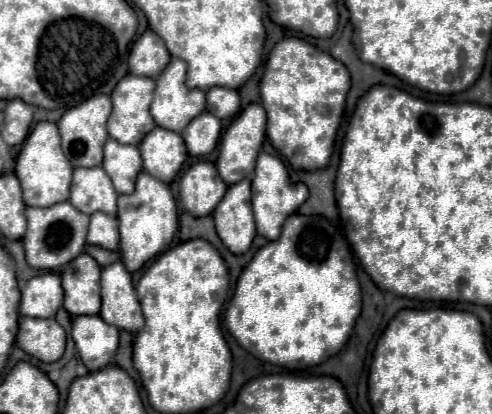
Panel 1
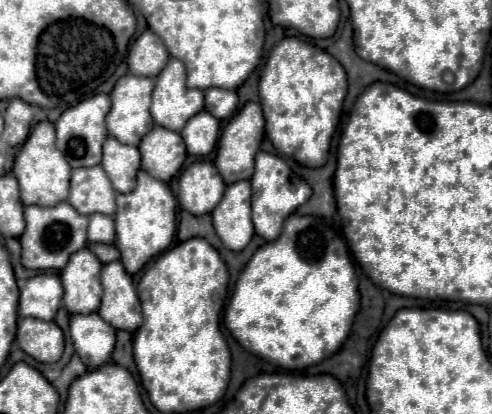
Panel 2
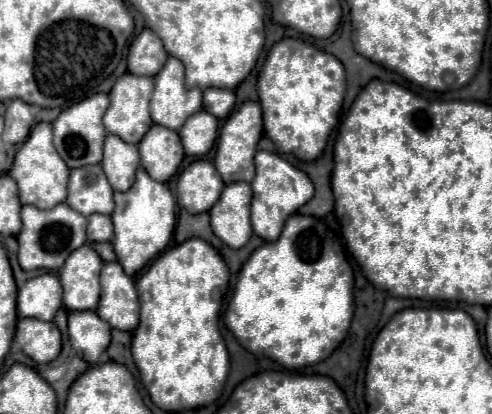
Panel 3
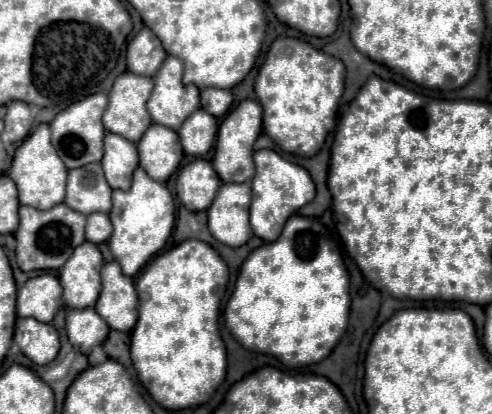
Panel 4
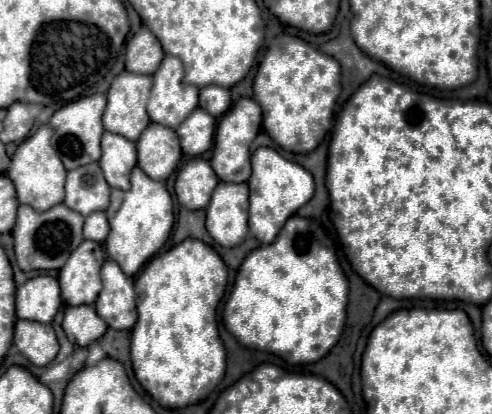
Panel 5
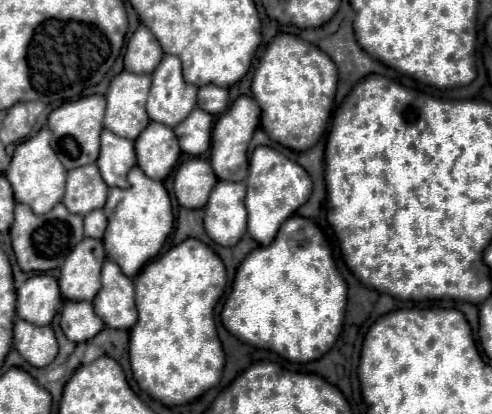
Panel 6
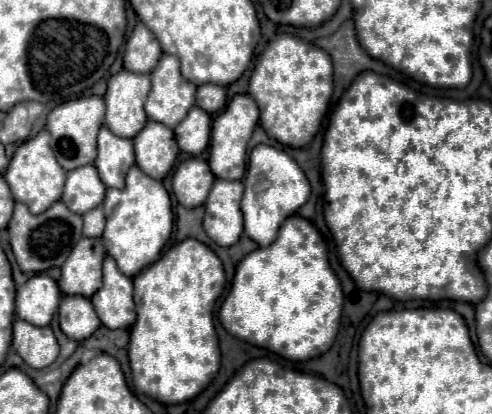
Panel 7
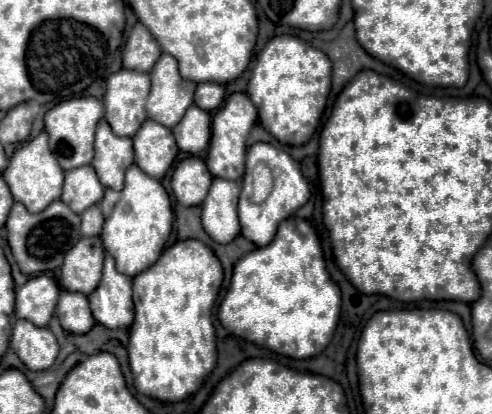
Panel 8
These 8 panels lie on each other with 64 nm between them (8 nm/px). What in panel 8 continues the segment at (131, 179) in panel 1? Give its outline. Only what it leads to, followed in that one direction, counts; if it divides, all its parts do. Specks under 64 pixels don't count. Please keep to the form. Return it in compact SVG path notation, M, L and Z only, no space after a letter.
M106 118L100 120L96 130L96 148L92 168L98 174L98 180L104 188L122 190L124 186L124 172L134 162L132 140L114 136Z

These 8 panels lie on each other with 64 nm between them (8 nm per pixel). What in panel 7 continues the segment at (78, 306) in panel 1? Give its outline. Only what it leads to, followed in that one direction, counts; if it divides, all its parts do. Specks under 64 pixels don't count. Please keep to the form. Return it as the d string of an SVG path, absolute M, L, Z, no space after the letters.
M82 238L62 264L62 276L58 280L60 290L70 296L80 294L90 298L102 284L104 256L106 252L100 238Z

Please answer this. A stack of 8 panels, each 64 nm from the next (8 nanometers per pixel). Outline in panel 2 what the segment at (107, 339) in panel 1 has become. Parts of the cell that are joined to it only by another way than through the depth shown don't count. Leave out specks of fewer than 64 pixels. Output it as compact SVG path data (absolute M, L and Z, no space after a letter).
M96 312L92 314L72 314L70 316L70 336L76 354L88 368L102 366L114 348L116 330L100 320Z

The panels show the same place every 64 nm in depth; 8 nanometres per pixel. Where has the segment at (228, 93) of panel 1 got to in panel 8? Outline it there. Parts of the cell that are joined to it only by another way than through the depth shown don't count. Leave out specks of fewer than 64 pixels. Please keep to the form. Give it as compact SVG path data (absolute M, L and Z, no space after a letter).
M202 82L196 88L194 94L194 104L204 108L206 112L214 112L220 108L220 104L224 102L224 86L216 84L216 82Z

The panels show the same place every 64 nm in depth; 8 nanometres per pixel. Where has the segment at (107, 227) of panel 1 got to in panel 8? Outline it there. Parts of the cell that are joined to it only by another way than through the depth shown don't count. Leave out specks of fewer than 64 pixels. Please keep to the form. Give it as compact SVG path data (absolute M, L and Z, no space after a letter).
M92 206L88 208L84 214L82 214L82 236L98 236L100 234L100 228L102 228L102 222L104 222L104 216L100 212L98 206Z

